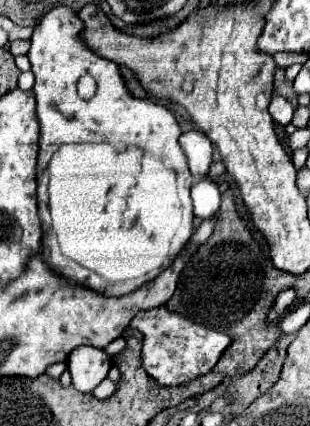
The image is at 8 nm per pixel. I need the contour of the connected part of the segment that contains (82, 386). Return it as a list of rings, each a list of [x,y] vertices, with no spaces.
[[[80,346],[76,348],[68,358],[68,370],[72,374],[72,386],[78,392],[92,392],[112,368],[112,358],[92,346]]]

